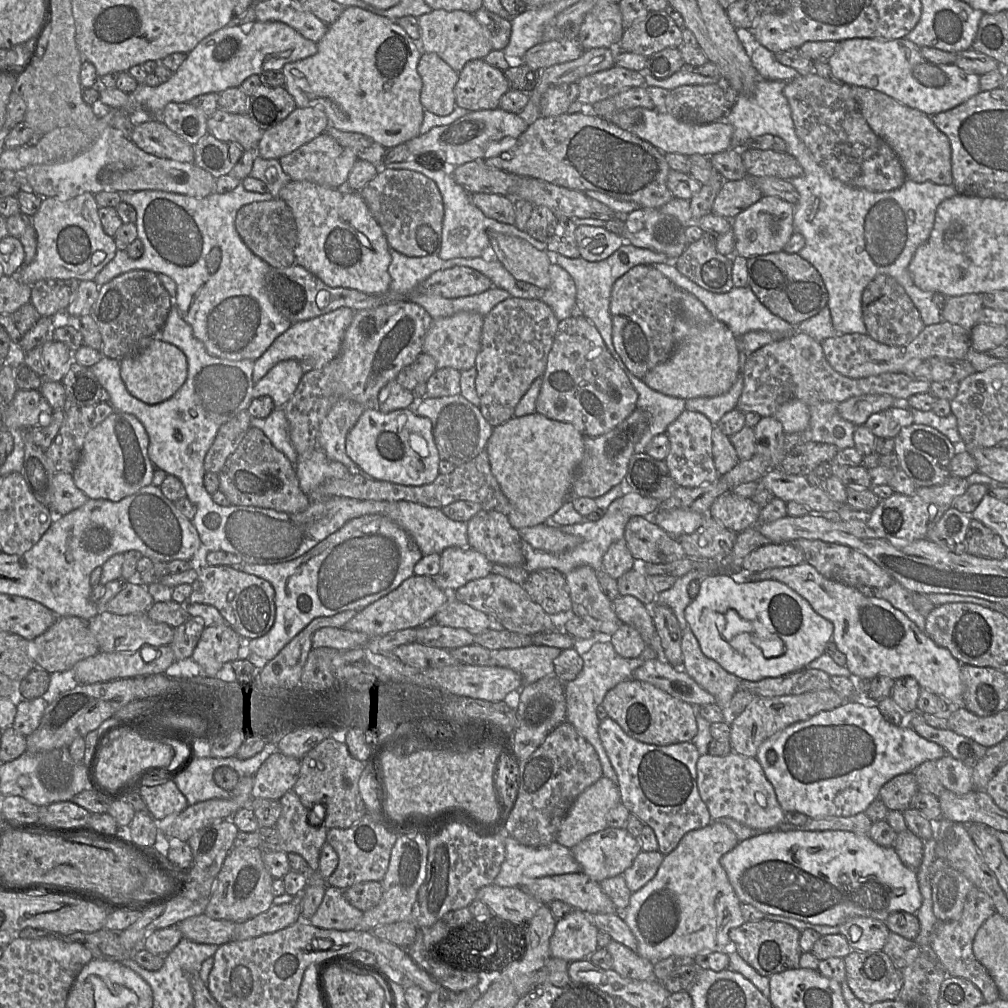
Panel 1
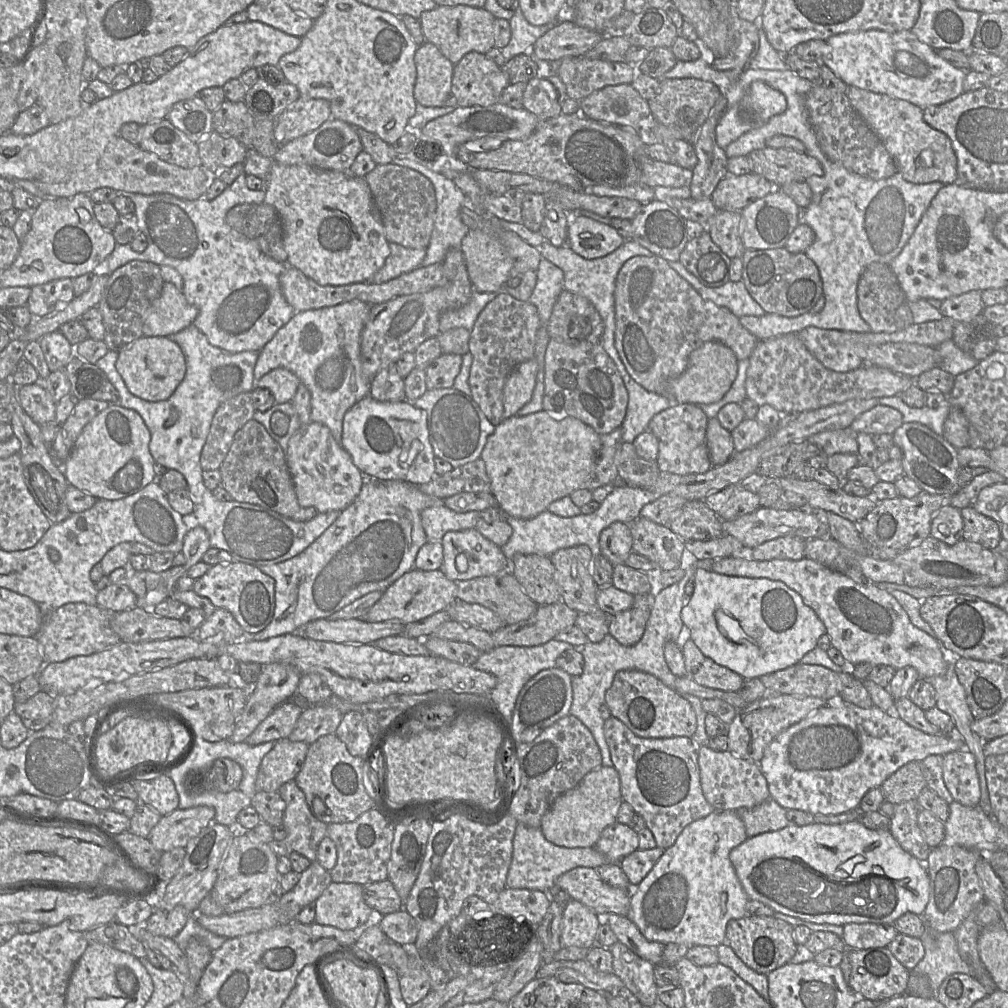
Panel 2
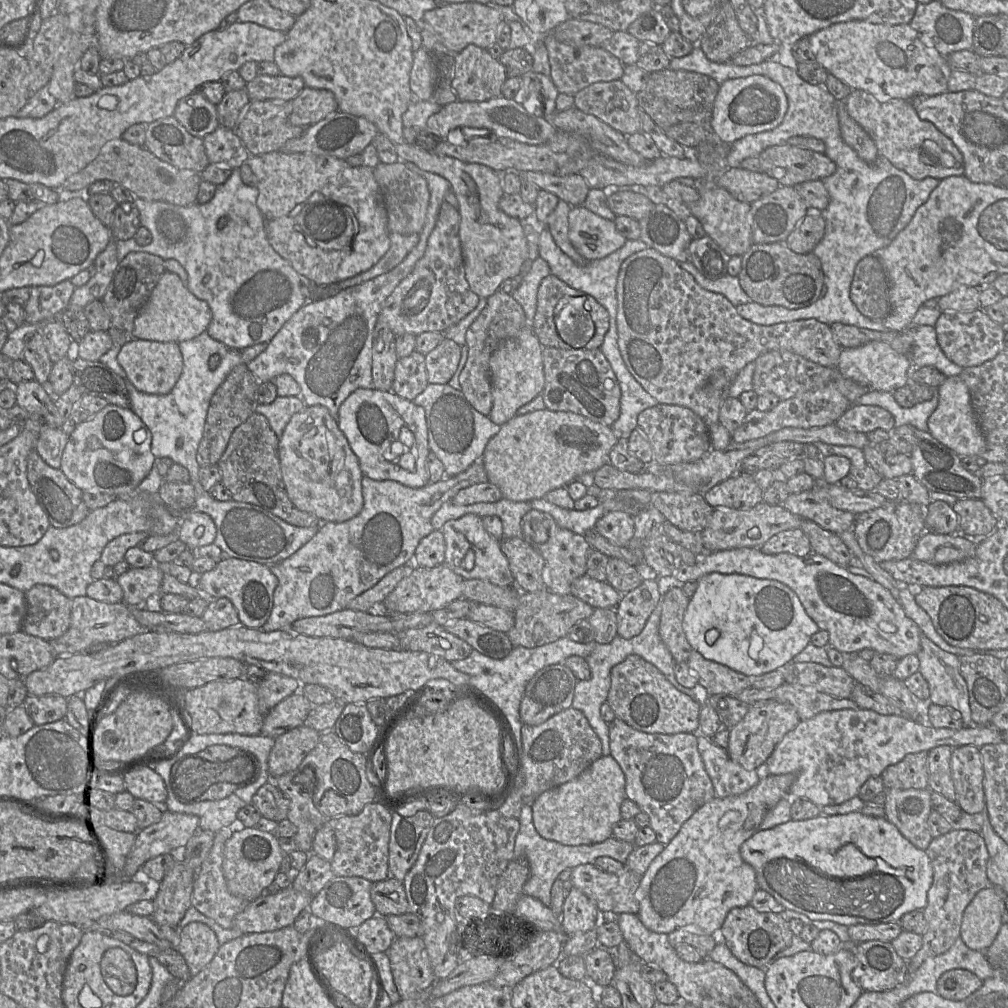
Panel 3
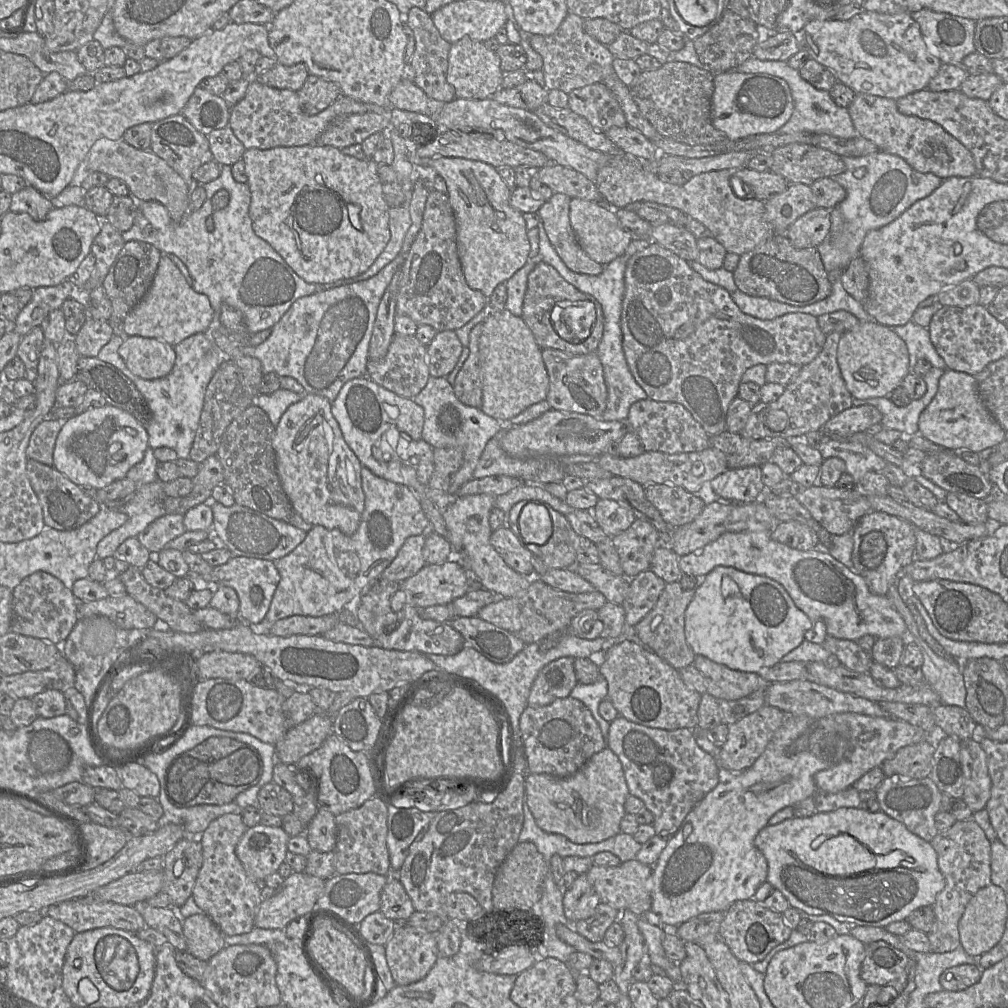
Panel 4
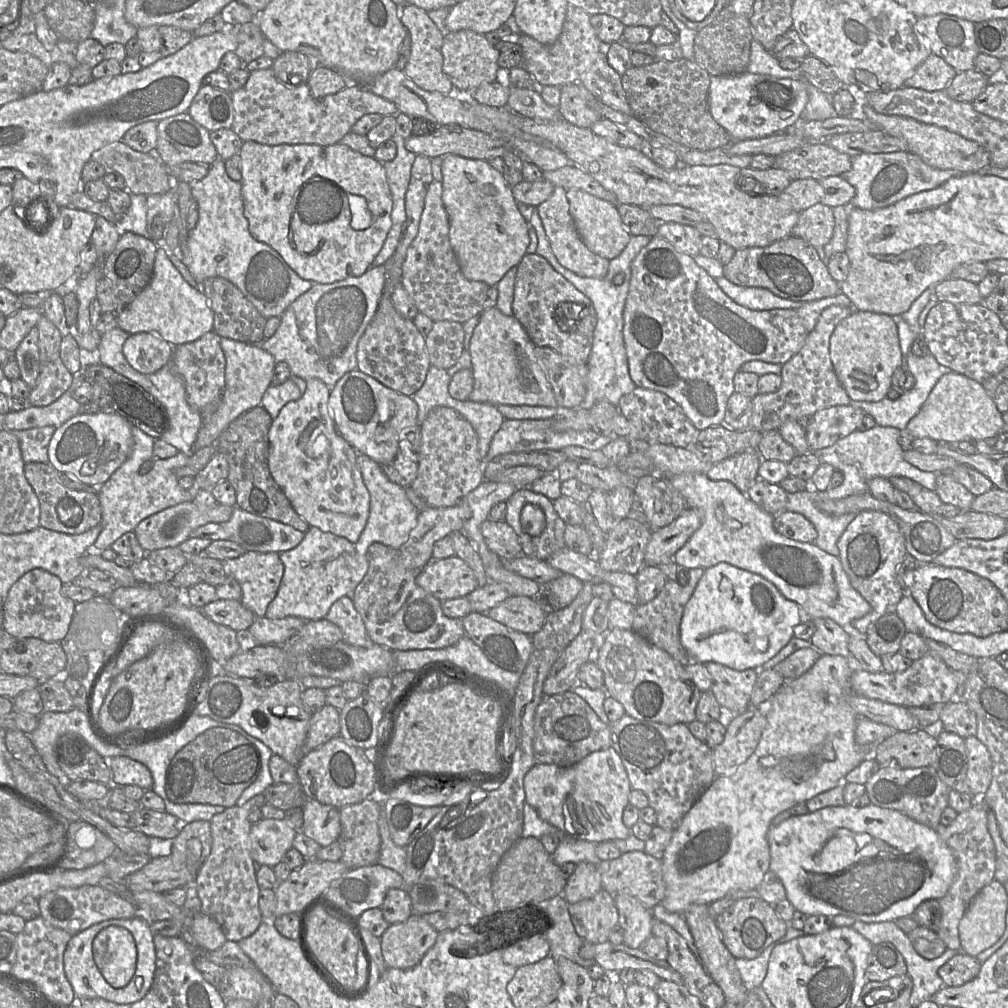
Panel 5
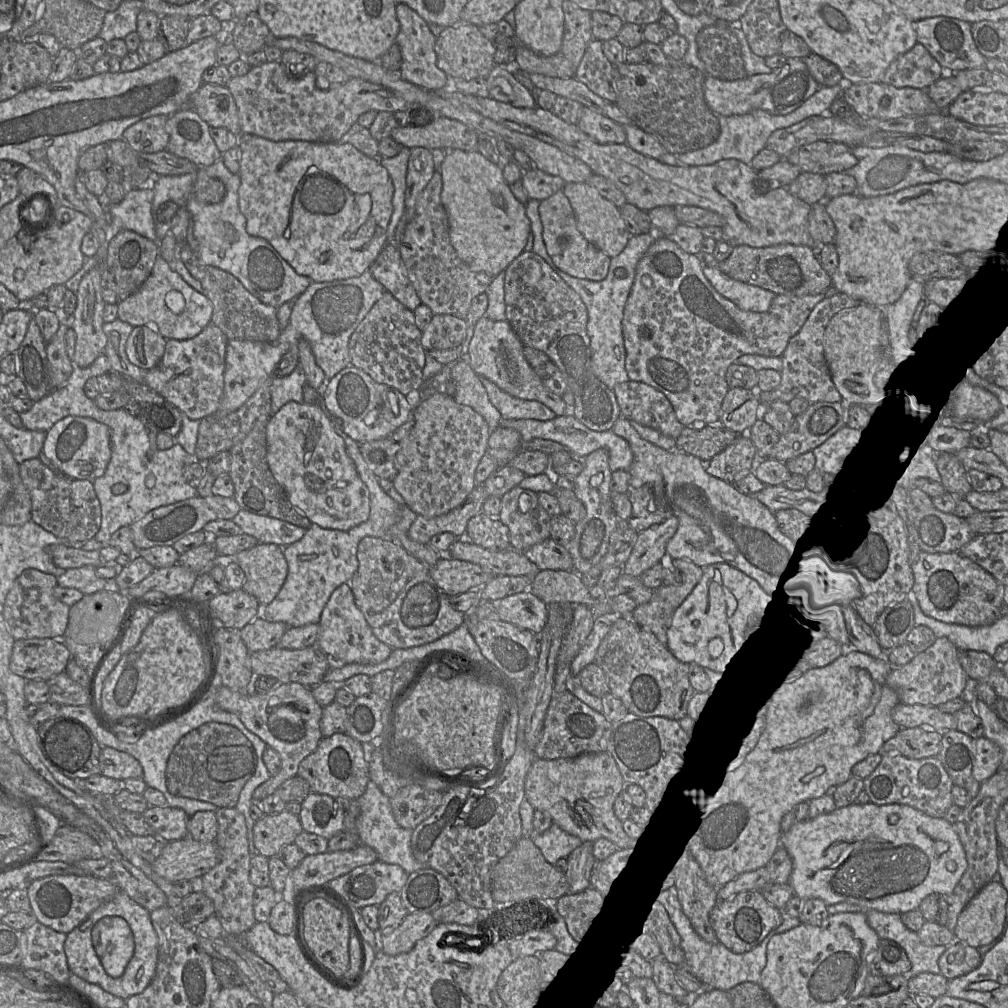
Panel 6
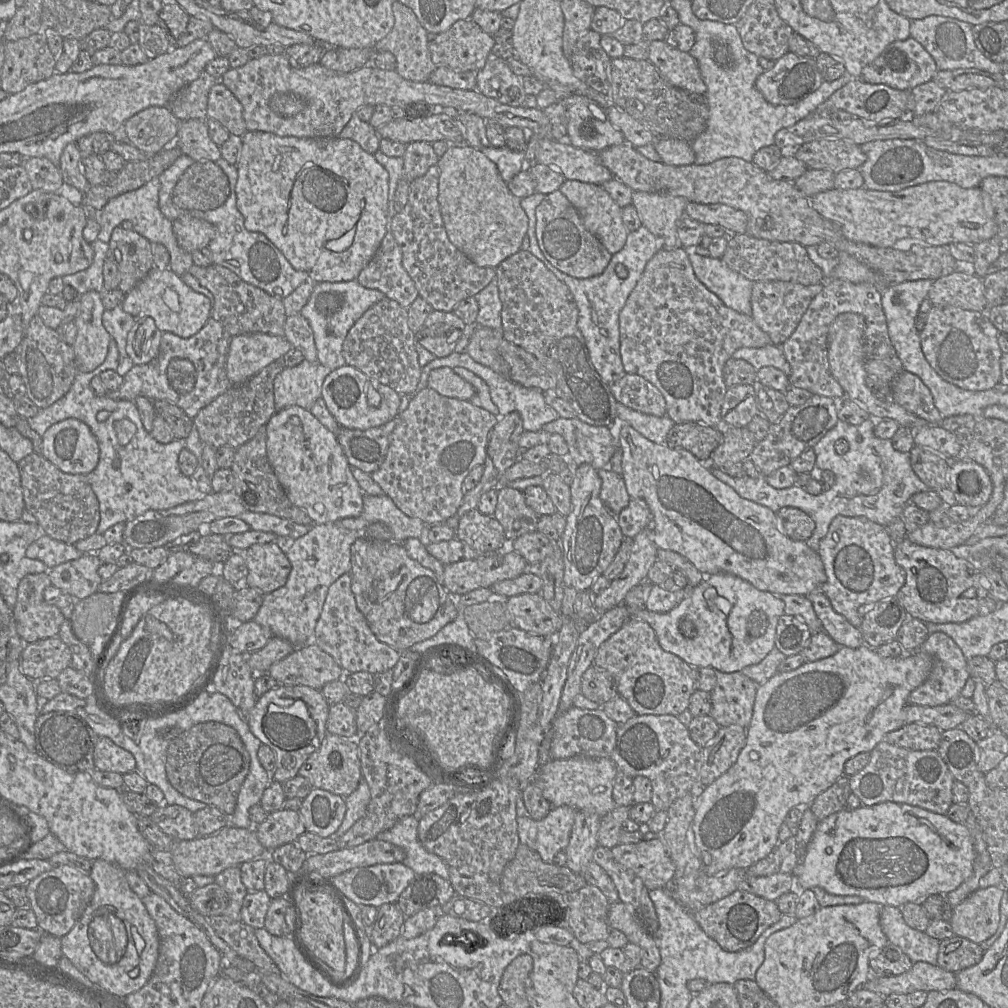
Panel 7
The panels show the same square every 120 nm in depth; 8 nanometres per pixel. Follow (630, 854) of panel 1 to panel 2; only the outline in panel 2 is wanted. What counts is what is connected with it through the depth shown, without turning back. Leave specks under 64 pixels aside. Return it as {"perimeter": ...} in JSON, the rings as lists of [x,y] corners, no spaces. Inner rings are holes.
{"perimeter":[[[615,822],[602,831],[594,847],[610,862],[621,862],[624,857],[639,849],[638,833],[629,825]]]}

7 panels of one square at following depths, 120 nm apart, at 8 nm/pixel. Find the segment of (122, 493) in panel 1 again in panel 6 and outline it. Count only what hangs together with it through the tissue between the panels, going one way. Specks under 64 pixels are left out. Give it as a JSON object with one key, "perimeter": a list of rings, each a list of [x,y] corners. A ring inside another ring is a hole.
{"perimeter":[[[68,416],[47,431],[43,451],[67,477],[93,482],[104,475],[111,459],[110,429],[91,418]]]}

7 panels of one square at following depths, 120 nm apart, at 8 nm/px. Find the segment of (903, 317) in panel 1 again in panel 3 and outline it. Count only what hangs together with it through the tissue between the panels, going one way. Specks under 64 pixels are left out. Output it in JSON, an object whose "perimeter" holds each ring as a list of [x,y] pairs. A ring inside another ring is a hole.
{"perimeter":[[[875,255],[865,256],[857,263],[850,297],[857,309],[871,320],[883,321],[889,314],[889,282]]]}

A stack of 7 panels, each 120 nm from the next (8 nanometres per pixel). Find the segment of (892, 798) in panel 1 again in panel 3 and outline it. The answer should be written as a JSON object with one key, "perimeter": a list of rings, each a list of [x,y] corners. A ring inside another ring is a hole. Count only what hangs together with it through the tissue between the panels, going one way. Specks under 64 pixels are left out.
{"perimeter":[[[921,751],[888,766],[881,774],[885,790],[928,788],[927,760],[928,751]]]}

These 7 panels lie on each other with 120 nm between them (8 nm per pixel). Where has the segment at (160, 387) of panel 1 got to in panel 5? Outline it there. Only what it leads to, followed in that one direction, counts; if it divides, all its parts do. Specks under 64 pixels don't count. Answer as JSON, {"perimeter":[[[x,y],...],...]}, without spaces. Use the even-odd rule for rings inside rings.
{"perimeter":[[[151,332],[130,334],[123,355],[136,371],[153,374],[172,360],[174,347]]]}

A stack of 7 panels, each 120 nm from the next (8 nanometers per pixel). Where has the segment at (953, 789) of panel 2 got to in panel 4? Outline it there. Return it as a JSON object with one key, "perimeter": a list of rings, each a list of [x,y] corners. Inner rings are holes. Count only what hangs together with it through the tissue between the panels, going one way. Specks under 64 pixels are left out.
{"perimeter":[[[979,738],[960,741],[960,760],[964,783],[962,800],[972,812],[977,812],[985,808],[991,794],[986,753],[979,743]]]}

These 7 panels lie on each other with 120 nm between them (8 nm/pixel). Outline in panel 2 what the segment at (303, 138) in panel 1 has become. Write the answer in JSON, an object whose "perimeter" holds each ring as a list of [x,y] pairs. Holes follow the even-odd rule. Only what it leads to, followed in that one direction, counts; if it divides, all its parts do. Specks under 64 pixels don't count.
{"perimeter":[[[300,96],[275,119],[274,139],[281,147],[314,131],[330,118],[329,101]]]}

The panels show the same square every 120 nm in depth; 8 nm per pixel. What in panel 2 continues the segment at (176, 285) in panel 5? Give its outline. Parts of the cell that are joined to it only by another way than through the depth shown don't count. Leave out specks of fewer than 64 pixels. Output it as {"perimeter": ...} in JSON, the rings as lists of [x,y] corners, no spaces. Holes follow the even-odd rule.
{"perimeter":[[[164,281],[160,296],[153,302],[144,320],[143,336],[169,337],[192,325],[198,308],[191,305],[173,283]]]}

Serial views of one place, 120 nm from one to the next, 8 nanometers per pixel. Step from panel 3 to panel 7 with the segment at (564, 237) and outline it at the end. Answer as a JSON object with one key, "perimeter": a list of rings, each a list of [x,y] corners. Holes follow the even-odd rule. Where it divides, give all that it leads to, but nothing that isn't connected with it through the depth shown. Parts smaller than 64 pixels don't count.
{"perimeter":[[[559,190],[547,194],[536,207],[536,237],[546,259],[563,273],[576,278],[601,274],[613,255],[586,229],[577,210]]]}

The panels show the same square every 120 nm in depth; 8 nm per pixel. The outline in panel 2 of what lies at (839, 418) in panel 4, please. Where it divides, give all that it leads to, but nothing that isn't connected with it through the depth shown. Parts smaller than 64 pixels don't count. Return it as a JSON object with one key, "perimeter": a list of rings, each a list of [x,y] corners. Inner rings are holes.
{"perimeter":[[[878,404],[859,415],[850,425],[852,433],[891,434],[903,424],[902,414],[889,406]]]}

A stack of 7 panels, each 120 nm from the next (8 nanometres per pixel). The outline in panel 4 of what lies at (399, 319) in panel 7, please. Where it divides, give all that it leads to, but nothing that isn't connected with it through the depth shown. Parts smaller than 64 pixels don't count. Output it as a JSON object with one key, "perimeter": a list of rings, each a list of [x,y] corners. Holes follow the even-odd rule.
{"perimeter":[[[394,334],[386,356],[373,361],[368,358],[366,376],[376,384],[405,398],[414,398],[427,384],[430,373],[427,365],[426,346],[416,336]]]}

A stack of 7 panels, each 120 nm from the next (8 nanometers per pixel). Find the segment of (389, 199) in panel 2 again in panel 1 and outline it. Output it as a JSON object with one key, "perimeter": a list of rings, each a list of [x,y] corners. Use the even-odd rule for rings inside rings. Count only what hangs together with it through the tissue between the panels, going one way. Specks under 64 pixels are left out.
{"perimeter":[[[379,168],[377,175],[359,194],[381,227],[390,248],[408,257],[438,256],[444,208],[434,181],[412,170]]]}

